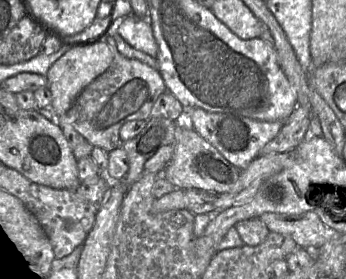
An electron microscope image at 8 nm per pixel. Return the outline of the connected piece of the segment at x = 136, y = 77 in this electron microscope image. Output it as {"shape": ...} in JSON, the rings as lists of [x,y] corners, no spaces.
{"shape":[[[108,37],[106,42],[113,53],[112,64],[83,89],[66,113],[57,115],[56,123],[60,127],[71,125],[93,146],[110,152],[122,145],[119,132],[123,124],[132,120],[148,120],[154,102],[167,91],[167,87],[157,69],[124,56],[113,37]]]}

